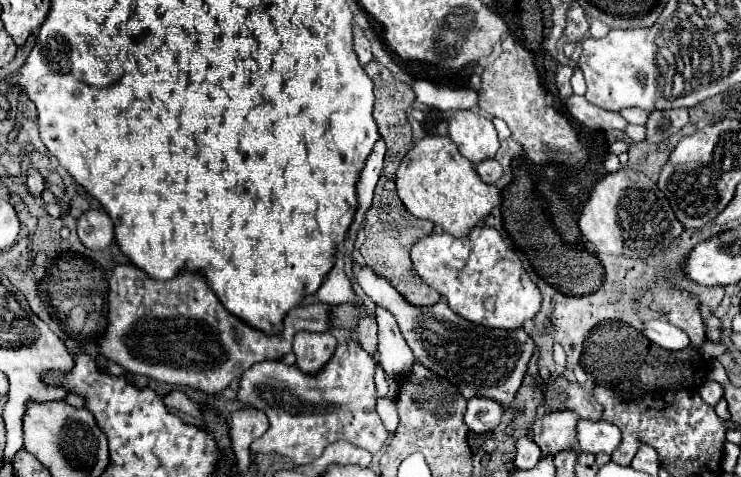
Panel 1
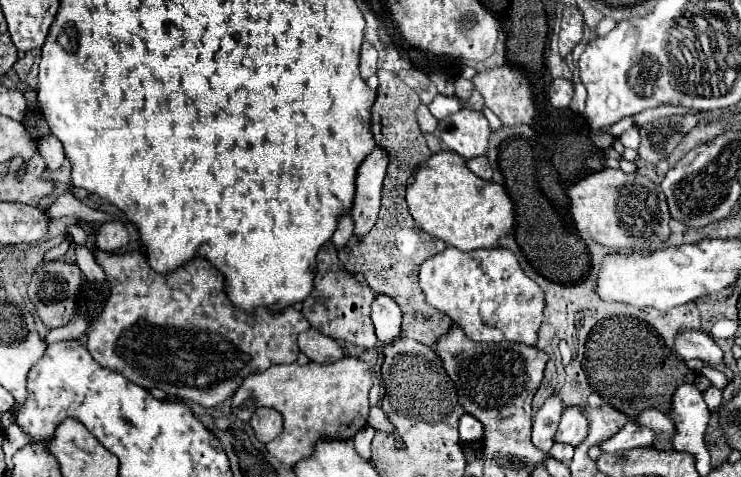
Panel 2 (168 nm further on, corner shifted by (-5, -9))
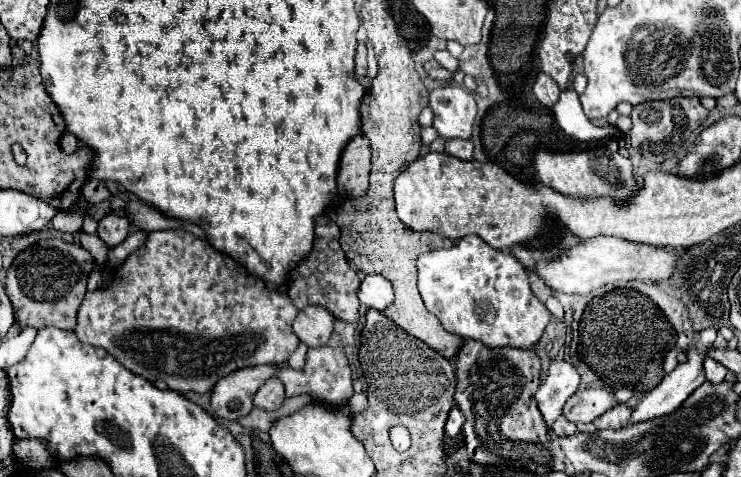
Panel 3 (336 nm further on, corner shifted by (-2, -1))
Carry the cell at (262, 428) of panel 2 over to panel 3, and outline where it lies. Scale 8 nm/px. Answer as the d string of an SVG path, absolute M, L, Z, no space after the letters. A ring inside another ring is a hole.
M270 378L254 396L254 406L260 410L278 410L284 402L284 386L280 380Z

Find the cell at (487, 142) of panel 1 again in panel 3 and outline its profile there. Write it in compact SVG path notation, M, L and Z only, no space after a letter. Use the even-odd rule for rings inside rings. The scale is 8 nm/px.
M444 86L430 92L430 104L434 110L434 128L446 140L472 136L476 120L476 100L464 86Z

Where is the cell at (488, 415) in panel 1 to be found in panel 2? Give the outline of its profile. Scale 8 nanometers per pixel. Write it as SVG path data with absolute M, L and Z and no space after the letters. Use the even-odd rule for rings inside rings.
M463 414L459 420L459 438L461 440L481 440L481 424L473 416Z

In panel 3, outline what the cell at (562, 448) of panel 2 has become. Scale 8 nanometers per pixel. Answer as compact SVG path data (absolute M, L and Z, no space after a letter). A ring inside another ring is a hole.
M558 418L554 424L552 424L552 430L558 434L558 436L574 436L578 430L576 430L576 424L564 420L564 418Z

